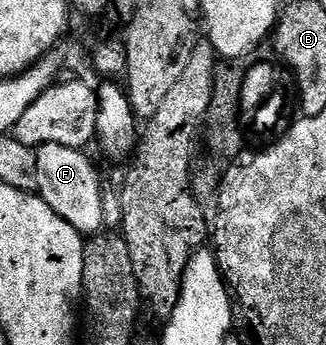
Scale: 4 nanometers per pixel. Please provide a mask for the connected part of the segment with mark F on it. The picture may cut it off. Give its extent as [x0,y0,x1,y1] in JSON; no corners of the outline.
[36,143,104,235]

